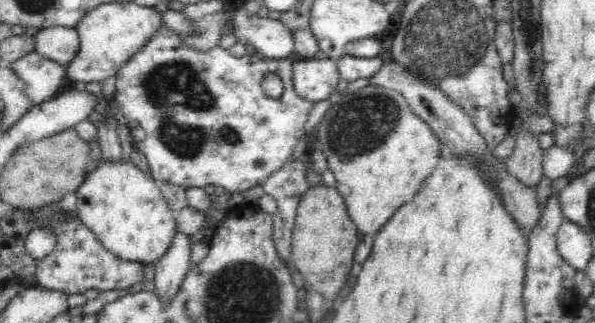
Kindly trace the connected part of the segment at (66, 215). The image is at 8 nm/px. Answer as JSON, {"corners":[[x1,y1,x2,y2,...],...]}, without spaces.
{"corners":[[76,211,54,212,49,228,54,231,57,243,50,254,36,261,34,287,70,294,82,293,89,288,106,292,112,289,128,289,144,279,144,265,122,259,106,249,94,231,83,224]]}

